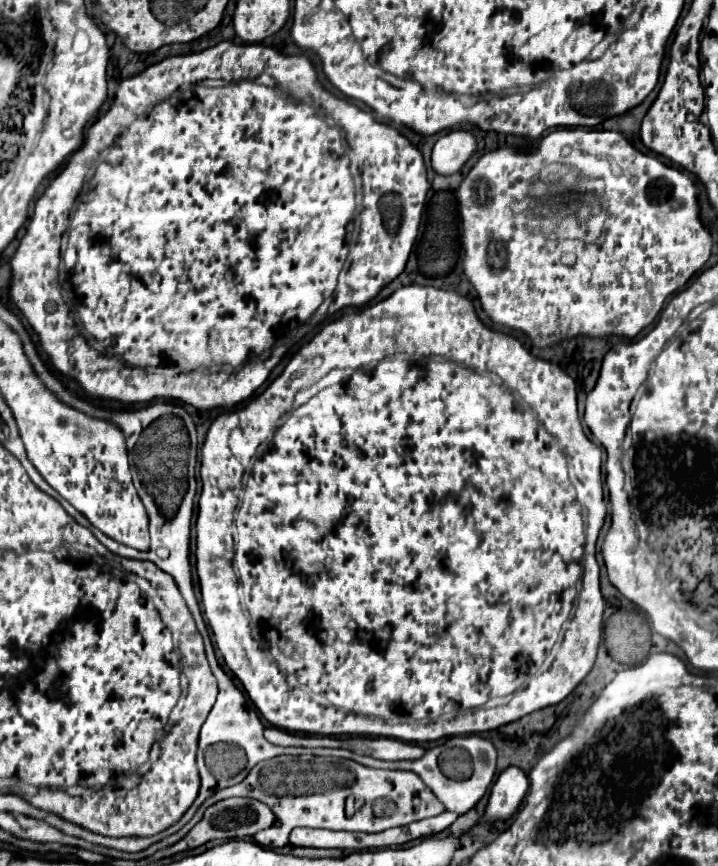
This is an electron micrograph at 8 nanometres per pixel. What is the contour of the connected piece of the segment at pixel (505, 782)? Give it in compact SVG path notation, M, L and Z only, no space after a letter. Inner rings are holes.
M518 767L504 769L498 775L496 783L492 785L490 799L484 809L484 815L480 817L480 823L494 823L494 821L510 819L520 807L526 791L528 791L526 773Z

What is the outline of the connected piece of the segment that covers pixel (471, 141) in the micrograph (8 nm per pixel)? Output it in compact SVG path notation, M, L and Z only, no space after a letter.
M450 131L440 137L432 149L432 169L436 175L454 175L476 149L474 135L466 131Z

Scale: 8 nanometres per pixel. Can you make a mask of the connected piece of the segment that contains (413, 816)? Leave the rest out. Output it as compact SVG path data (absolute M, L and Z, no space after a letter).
M280 755L260 761L242 783L216 791L214 801L226 797L254 797L272 809L278 825L262 829L252 837L258 845L272 849L288 845L288 835L294 827L378 833L446 811L436 795L412 771L370 769L348 759L310 755Z

